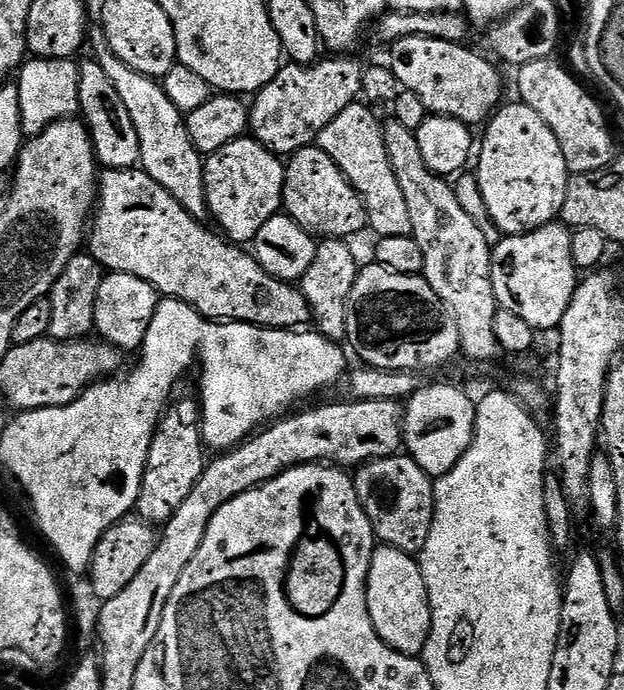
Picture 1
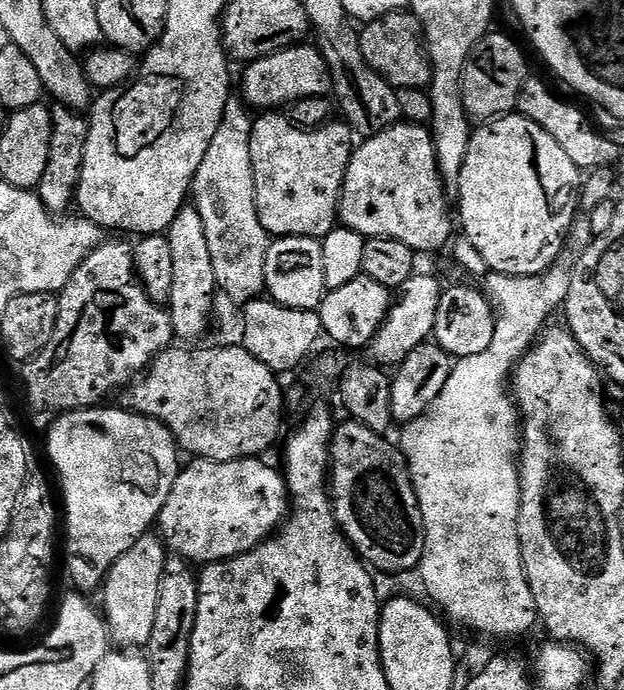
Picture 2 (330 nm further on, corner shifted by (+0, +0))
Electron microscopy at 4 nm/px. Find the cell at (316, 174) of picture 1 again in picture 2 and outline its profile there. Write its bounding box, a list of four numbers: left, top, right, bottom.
[339,122,454,254]

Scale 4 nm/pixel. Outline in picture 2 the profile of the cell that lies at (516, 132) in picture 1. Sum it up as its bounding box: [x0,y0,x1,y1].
[458,114,581,276]

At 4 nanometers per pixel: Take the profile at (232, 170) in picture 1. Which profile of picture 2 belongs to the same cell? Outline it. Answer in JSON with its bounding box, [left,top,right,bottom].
[250,114,354,238]

